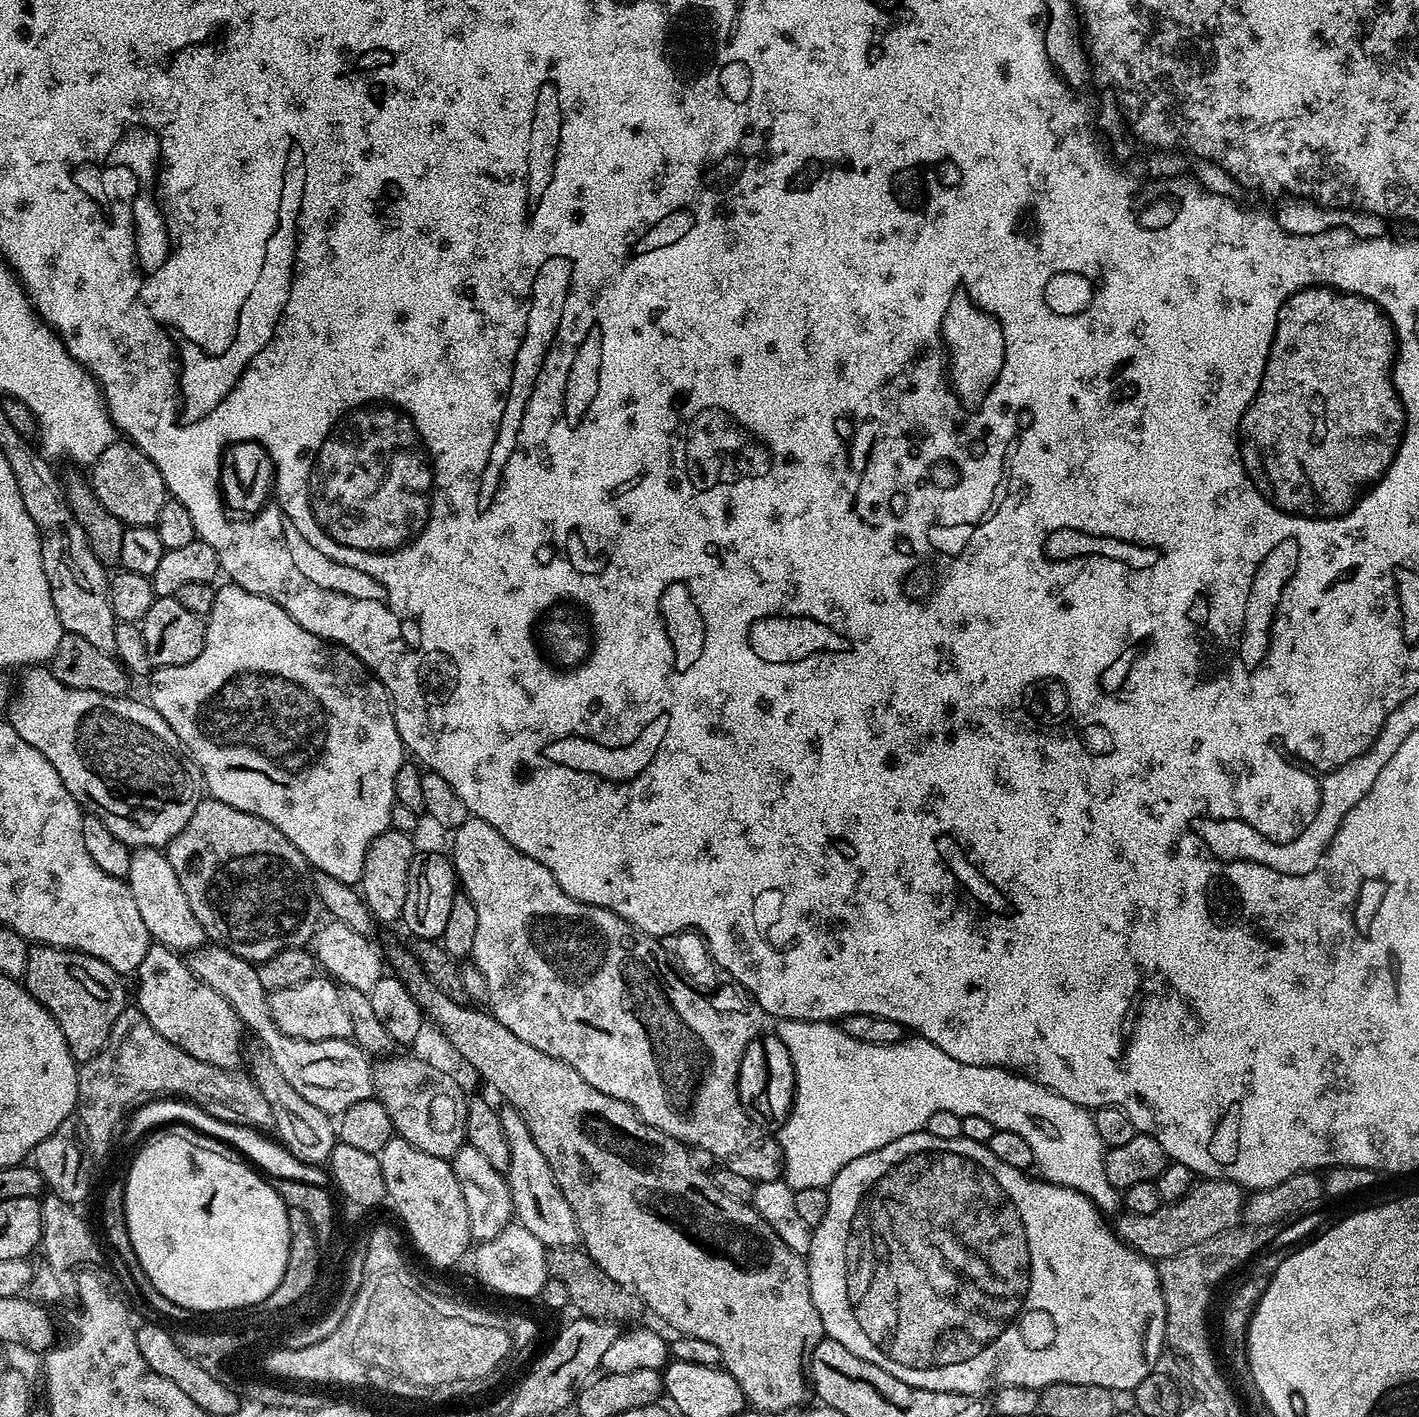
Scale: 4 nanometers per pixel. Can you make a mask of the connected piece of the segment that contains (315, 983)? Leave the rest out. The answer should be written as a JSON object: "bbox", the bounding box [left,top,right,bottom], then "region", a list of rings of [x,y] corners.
{"bbox":[268,974,352,1040],"region":[[[314,974],[298,986],[271,993],[268,1005],[277,1026],[288,1036],[299,1040],[347,1040],[352,1034],[350,1014],[342,1006],[340,988],[327,975]]]}

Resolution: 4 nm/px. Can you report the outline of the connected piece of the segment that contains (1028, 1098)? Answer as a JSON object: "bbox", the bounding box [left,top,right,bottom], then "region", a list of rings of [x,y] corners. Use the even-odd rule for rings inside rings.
{"bbox":[774,1020,1121,1214],"region":[[[776,1020],[774,1026],[776,1026],[774,1034],[782,1042],[782,1046],[786,1046],[786,1050],[790,1050],[790,1062],[794,1062],[794,1074],[796,1075],[796,1096],[792,1099],[792,1112],[778,1128],[778,1139],[782,1149],[782,1179],[790,1187],[795,1189],[827,1189],[832,1179],[838,1174],[838,1170],[842,1170],[842,1166],[854,1162],[854,1158],[862,1158],[862,1154],[870,1154],[874,1150],[882,1150],[882,1146],[886,1146],[898,1138],[906,1138],[906,1134],[914,1134],[921,1131],[927,1125],[930,1114],[938,1114],[938,1110],[950,1110],[950,1114],[958,1114],[962,1118],[965,1116],[986,1118],[986,1122],[990,1122],[997,1130],[1010,1130],[1010,1134],[1018,1134],[1030,1145],[1030,1150],[1034,1150],[1035,1167],[1037,1169],[1040,1168],[1039,1175],[1047,1180],[1048,1183],[1061,1184],[1086,1194],[1086,1198],[1094,1201],[1101,1213],[1109,1214],[1108,1212],[1112,1212],[1111,1214],[1116,1214],[1121,1211],[1121,1189],[1110,1186],[1110,1182],[1106,1182],[1106,1170],[1104,1169],[1104,1153],[1106,1149],[1102,1138],[1098,1138],[1098,1126],[1094,1126],[1094,1115],[1089,1109],[1083,1108],[1080,1104],[1070,1102],[1070,1098],[1062,1098],[1062,1094],[1052,1092],[1046,1086],[1042,1086],[1038,1082],[1029,1080],[1028,1077],[1006,1068],[992,1068],[989,1064],[986,1066],[970,1066],[969,1064],[958,1062],[958,1058],[950,1058],[950,1054],[946,1054],[946,1050],[938,1050],[938,1046],[934,1046],[928,1040],[905,1038],[899,1040],[896,1044],[874,1046],[870,1042],[858,1042],[854,1038],[850,1038],[832,1022]]]}

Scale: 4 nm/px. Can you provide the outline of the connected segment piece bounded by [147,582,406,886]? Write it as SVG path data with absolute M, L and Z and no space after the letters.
M224 582L224 585L216 588L214 606L206 617L206 642L202 654L198 654L194 662L186 662L186 666L156 668L151 673L151 680L147 699L152 709L162 714L168 728L178 734L178 738L188 749L192 760L200 769L207 795L211 799L221 800L226 802L226 806L234 806L234 810L255 814L270 822L305 856L313 869L330 874L333 878L338 878L339 882L359 885L364 877L364 863L370 846L376 841L378 834L389 831L391 806L396 803L394 778L406 762L406 749L394 722L392 700L386 686L349 648L310 634L310 630L302 630L302 626L298 626L298 622L294 622L294 618L290 618L290 614L286 614L286 610L282 610L278 602L250 594L250 590L237 584Z

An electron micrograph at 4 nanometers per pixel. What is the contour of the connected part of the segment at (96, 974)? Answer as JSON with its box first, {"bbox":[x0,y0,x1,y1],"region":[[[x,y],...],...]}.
{"bbox":[26,944,126,1062],"region":[[[38,944],[28,949],[28,975],[26,987],[28,993],[47,1008],[58,1022],[62,1034],[72,1052],[73,1060],[83,1062],[94,1058],[110,1040],[110,1030],[126,1007],[124,1001],[124,980],[121,973],[116,972],[106,962],[94,958],[85,952],[75,952],[73,948],[55,948],[49,944]]]}

